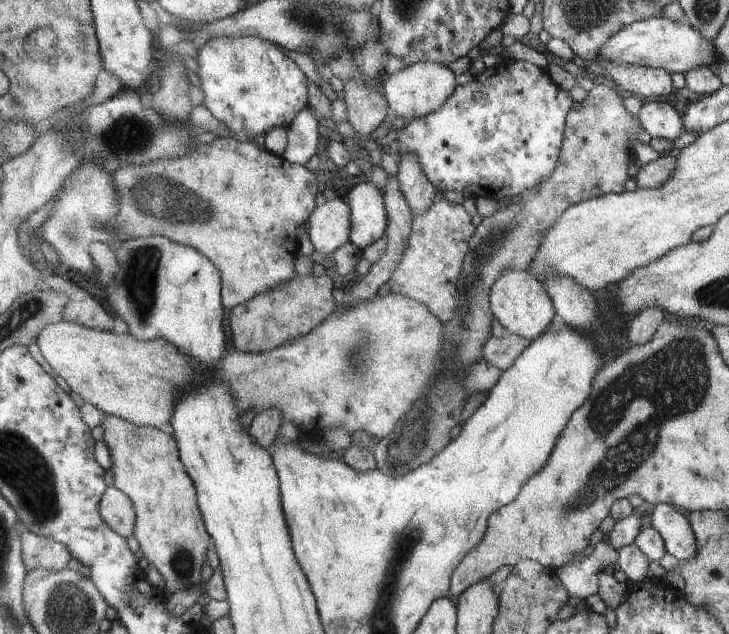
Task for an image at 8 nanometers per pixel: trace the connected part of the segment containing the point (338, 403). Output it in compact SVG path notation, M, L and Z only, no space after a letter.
M395 292L385 298L379 298L377 294L371 300L355 302L347 308L338 306L321 326L285 346L259 354L236 349L231 354L227 352L223 358L225 362L219 362L217 374L229 386L241 416L253 408L255 415L277 408L283 422L291 422L298 431L307 428L307 436L312 440L321 439L329 428L345 428L349 434L360 430L383 440L394 431L397 422L409 414L409 410L419 402L423 390L431 384L437 370L443 328L445 323L425 304Z

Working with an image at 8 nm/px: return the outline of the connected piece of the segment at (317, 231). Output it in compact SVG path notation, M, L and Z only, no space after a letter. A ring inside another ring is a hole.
M346 200L326 201L309 218L308 235L314 248L331 254L351 243L351 209Z

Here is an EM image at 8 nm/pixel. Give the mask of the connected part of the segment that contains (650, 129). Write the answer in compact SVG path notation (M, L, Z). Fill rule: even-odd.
M665 102L643 103L636 116L639 126L651 136L675 140L683 131L682 120L673 107Z

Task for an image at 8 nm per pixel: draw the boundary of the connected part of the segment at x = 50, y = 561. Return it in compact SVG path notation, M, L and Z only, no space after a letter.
M25 529L22 538L23 554L29 571L35 569L65 570L71 562L71 552L65 544Z

